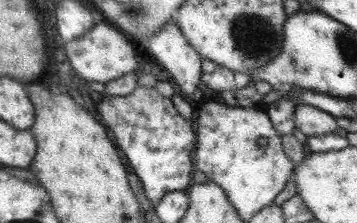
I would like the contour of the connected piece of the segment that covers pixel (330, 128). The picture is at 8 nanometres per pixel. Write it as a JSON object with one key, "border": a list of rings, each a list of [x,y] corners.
{"border":[[[296,105],[293,111],[294,128],[306,137],[335,133],[337,128],[331,115],[309,105]]]}

